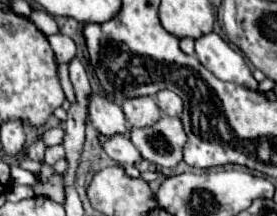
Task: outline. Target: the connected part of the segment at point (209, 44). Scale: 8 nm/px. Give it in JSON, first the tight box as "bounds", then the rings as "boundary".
{"bounds":[196,32,258,90],"boundary":[[[210,32],[196,40],[196,56],[200,64],[208,68],[216,78],[236,82],[250,90],[258,88],[258,82],[246,66],[246,60],[236,50],[232,50],[216,32]]]}

